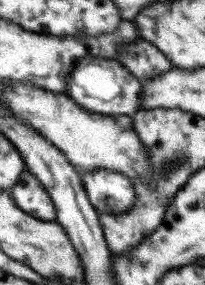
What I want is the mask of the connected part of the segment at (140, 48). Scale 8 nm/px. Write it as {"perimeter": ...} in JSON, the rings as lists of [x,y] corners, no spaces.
{"perimeter":[[[143,39],[140,43],[127,44],[120,53],[120,59],[138,79],[146,81],[174,69],[172,61],[156,45]]]}

